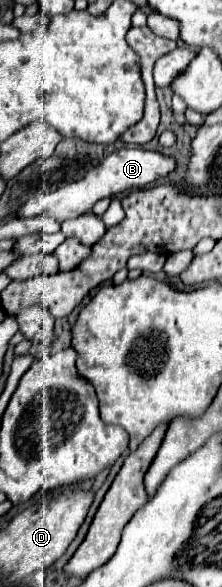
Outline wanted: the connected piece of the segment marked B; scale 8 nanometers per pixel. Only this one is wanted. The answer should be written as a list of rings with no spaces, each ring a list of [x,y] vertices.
[[[121,148],[121,150],[105,156],[101,160],[101,164],[97,164],[97,168],[91,168],[81,180],[65,184],[59,190],[51,192],[44,193],[41,189],[35,191],[23,204],[23,208],[17,212],[17,216],[29,218],[29,216],[45,214],[45,216],[51,216],[61,222],[69,220],[69,218],[79,218],[79,216],[91,212],[95,202],[99,202],[103,198],[117,198],[119,194],[123,194],[127,190],[145,190],[145,188],[155,186],[161,178],[167,178],[175,170],[175,166],[177,166],[175,158],[155,152],[155,150]]]

